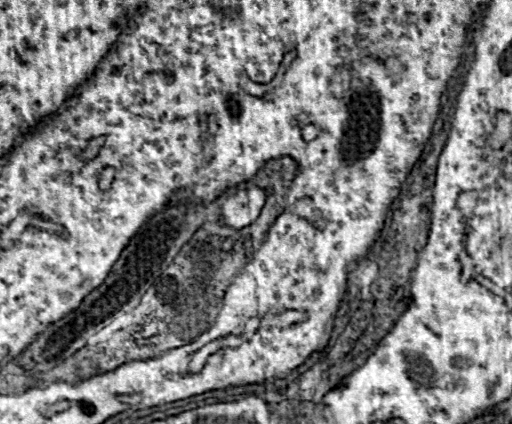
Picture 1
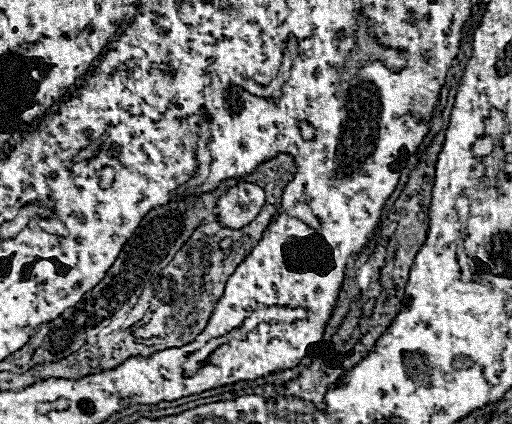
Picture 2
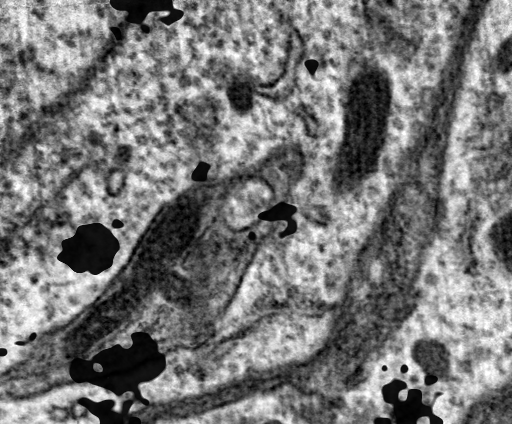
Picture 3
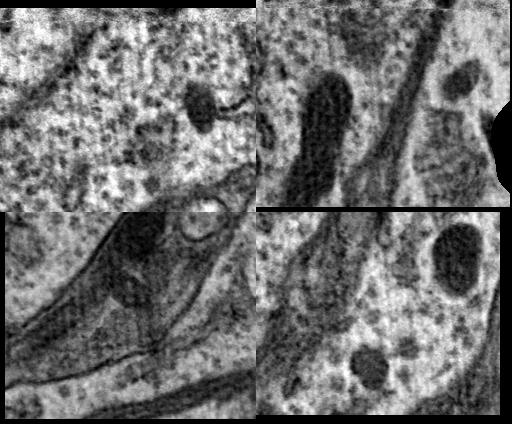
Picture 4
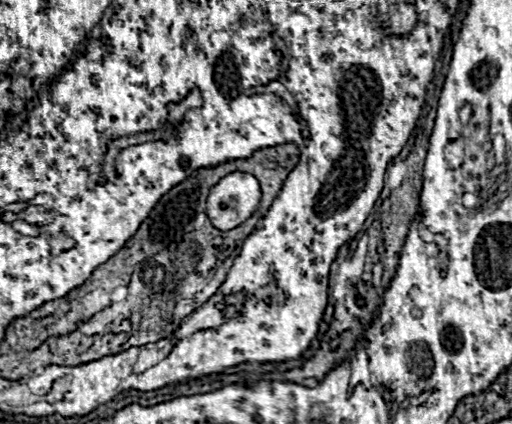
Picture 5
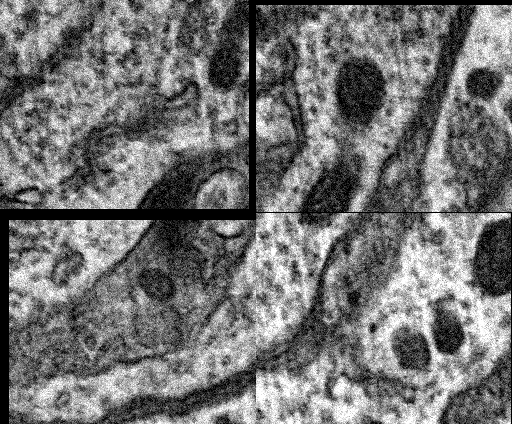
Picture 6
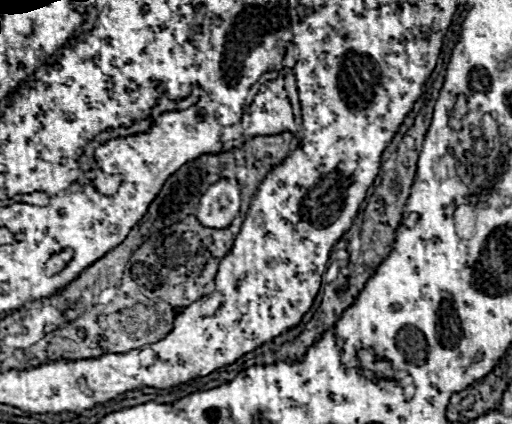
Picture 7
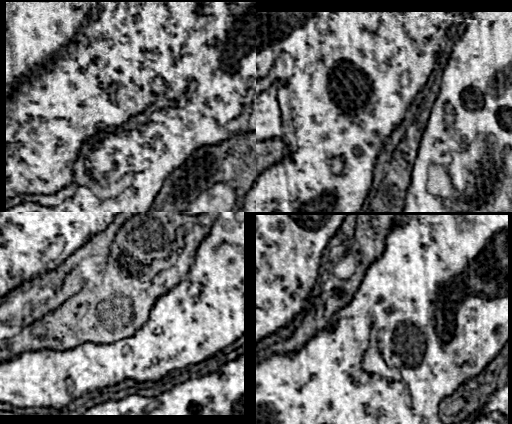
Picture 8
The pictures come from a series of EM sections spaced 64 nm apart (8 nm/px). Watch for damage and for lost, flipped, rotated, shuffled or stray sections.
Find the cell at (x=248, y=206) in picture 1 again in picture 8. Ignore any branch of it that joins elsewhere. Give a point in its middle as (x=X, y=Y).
(x=212, y=207)

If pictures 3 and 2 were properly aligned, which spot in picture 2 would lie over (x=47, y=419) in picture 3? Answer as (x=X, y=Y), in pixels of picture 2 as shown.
(x=29, y=412)

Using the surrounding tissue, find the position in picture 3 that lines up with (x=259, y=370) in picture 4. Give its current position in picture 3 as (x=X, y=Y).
(x=320, y=362)

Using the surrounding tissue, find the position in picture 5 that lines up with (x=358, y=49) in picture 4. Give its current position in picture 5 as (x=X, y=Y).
(x=386, y=40)

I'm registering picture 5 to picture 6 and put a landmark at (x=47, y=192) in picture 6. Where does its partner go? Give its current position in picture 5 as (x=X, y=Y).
(x=61, y=196)

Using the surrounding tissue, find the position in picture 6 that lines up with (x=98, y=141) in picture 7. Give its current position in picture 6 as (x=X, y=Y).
(x=91, y=138)

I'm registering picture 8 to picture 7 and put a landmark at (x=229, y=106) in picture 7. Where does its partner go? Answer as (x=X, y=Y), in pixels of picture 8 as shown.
(x=229, y=104)

